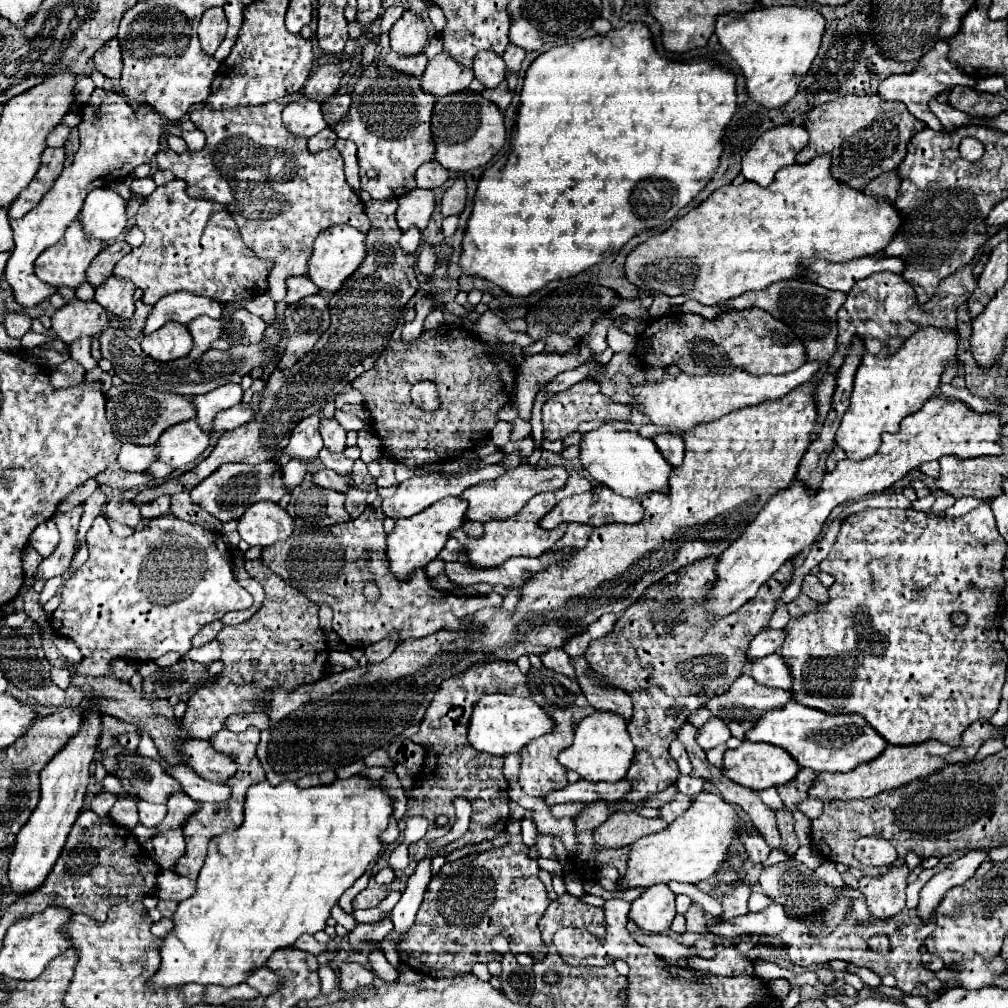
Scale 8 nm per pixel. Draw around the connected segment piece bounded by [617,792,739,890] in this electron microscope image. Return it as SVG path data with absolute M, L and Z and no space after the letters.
M699 792L691 808L673 824L669 824L669 828L659 834L635 840L629 846L627 870L617 880L621 886L619 890L649 888L655 884L669 884L671 880L685 884L699 884L709 880L725 864L729 848L737 836L737 824L739 814L731 804L723 802L719 794Z

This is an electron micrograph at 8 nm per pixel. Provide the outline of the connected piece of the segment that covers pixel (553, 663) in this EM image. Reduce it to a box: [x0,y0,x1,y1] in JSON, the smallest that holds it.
[541,648,577,682]

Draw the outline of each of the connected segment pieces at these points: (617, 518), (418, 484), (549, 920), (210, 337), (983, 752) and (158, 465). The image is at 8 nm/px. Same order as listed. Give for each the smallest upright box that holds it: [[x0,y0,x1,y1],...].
[[539,486,643,530],[381,464,507,520],[539,892,605,946],[187,316,221,360],[975,738,1005,760],[149,462,175,480]]

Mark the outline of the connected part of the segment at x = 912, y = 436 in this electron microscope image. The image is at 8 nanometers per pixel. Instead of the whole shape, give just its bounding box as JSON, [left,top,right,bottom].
[705,398,1003,618]

